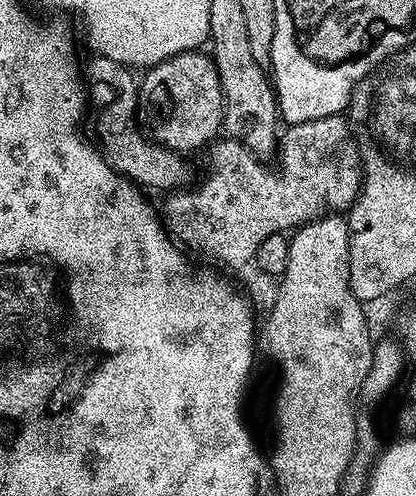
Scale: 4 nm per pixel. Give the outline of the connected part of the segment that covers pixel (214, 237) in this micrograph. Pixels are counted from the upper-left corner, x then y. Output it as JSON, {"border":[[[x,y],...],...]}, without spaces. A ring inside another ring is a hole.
{"border":[[[341,115],[314,117],[298,125],[290,125],[279,137],[281,162],[277,169],[264,169],[261,166],[264,165],[262,158],[247,151],[243,143],[232,139],[214,140],[207,149],[209,170],[206,171],[205,178],[198,183],[197,189],[189,189],[186,193],[173,191],[166,196],[169,198],[165,201],[165,213],[163,209],[163,224],[186,250],[194,249],[229,269],[250,264],[259,243],[263,243],[267,235],[285,233],[326,216],[330,211],[348,210],[356,201],[357,194],[361,192],[363,169],[359,164],[359,149],[357,153],[352,135],[354,136],[350,122]]]}

